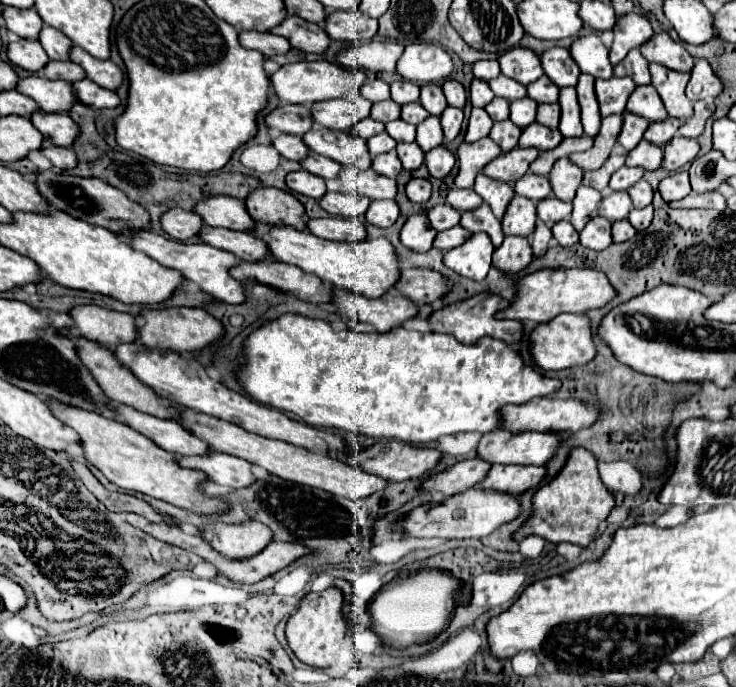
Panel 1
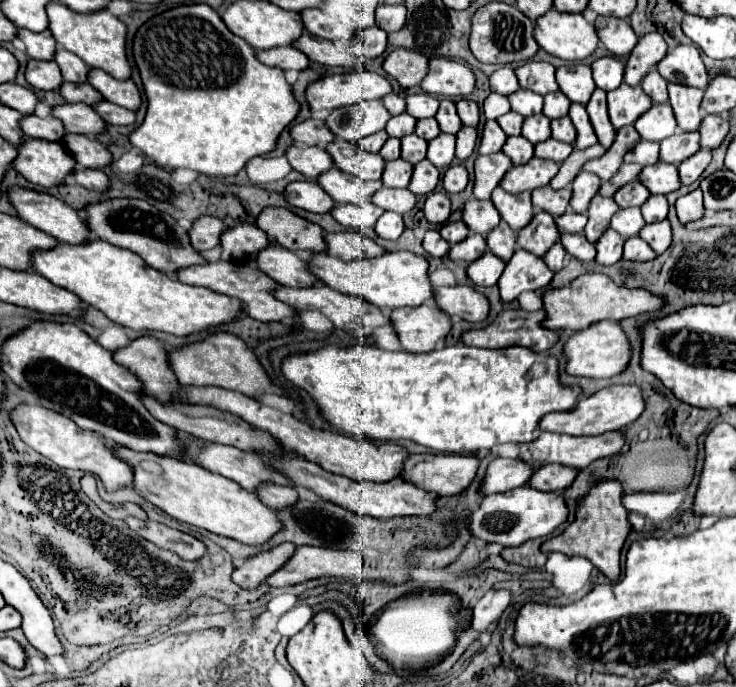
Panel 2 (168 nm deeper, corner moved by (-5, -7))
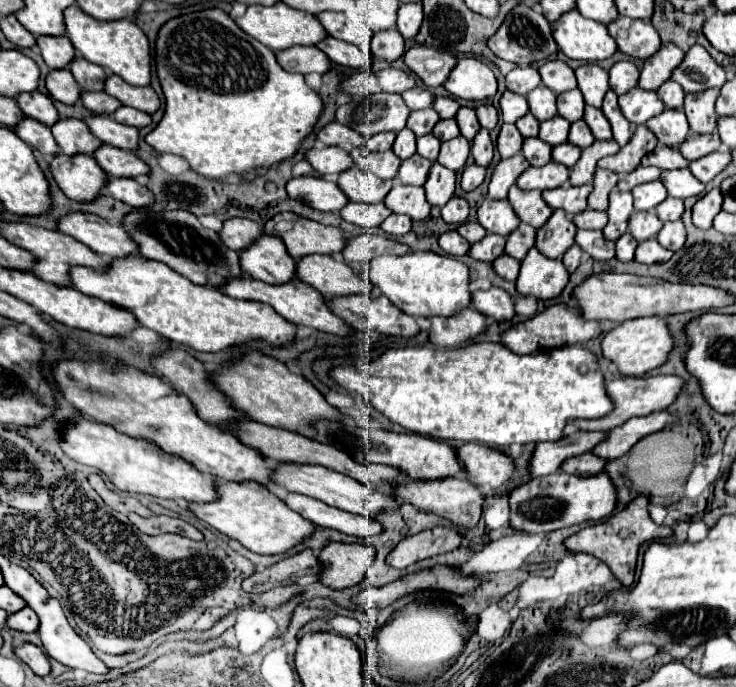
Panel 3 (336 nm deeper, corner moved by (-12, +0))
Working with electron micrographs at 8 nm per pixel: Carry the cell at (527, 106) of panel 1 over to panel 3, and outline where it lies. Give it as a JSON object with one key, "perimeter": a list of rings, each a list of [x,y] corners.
{"perimeter":[[[556,115],[548,121],[540,123],[540,139],[548,145],[560,145],[564,141],[568,141],[568,129],[570,129],[570,121],[566,121],[564,117]]]}

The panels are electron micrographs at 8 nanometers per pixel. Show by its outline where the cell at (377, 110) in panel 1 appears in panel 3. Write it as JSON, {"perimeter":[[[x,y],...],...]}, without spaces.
{"perimeter":[[[424,109],[424,111],[412,111],[408,115],[408,121],[406,121],[406,127],[412,129],[416,133],[416,137],[422,137],[426,133],[432,131],[432,125],[436,125],[438,121],[438,113],[434,109]]]}

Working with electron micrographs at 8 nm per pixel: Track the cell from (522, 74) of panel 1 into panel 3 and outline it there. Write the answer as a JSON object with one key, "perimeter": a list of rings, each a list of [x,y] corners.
{"perimeter":[[[546,61],[544,65],[538,67],[538,73],[542,77],[542,85],[552,89],[554,93],[570,91],[576,87],[576,77],[574,71],[564,63],[564,61]]]}

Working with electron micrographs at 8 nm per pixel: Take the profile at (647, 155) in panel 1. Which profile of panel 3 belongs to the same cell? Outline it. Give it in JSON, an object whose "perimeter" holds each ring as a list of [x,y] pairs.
{"perimeter":[[[688,167],[684,169],[668,169],[660,173],[660,181],[664,183],[664,187],[668,189],[668,195],[676,197],[676,199],[686,199],[686,197],[698,197],[700,193],[704,193],[704,183],[700,183]]]}

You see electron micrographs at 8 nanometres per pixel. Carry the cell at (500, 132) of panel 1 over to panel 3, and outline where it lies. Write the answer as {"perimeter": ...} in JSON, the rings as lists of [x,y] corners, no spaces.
{"perimeter":[[[528,137],[524,139],[522,143],[522,153],[524,157],[528,159],[530,165],[534,167],[540,167],[540,165],[546,165],[550,159],[552,159],[552,147],[546,145],[544,141],[540,141],[538,137]]]}

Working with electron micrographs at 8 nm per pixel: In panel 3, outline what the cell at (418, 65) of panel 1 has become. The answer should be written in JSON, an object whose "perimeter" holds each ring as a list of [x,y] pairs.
{"perimeter":[[[462,57],[458,63],[452,67],[444,87],[460,99],[470,99],[470,101],[482,101],[488,99],[496,93],[496,77],[488,65],[484,65],[478,59],[472,57]]]}

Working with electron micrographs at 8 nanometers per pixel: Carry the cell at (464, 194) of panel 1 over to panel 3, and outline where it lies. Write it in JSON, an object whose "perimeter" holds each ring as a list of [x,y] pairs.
{"perimeter":[[[484,199],[484,203],[476,211],[476,217],[488,233],[498,233],[504,237],[512,233],[512,229],[516,229],[516,225],[520,223],[506,199]]]}

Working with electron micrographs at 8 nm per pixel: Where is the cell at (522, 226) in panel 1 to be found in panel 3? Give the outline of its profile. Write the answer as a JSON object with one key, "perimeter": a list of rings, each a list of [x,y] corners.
{"perimeter":[[[556,209],[550,219],[536,231],[536,249],[550,259],[560,259],[560,255],[574,243],[574,235],[574,223],[566,217],[564,211]]]}

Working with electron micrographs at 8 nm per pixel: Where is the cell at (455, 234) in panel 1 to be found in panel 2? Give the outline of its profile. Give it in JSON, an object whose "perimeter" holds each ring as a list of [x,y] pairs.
{"perimeter":[[[469,234],[463,242],[455,244],[449,252],[449,258],[451,260],[463,260],[463,262],[473,262],[477,260],[479,256],[483,256],[487,250],[487,244],[485,244],[485,238],[481,234]]]}

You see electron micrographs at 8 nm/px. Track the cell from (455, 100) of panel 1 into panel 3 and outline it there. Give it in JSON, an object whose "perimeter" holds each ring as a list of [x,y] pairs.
{"perimeter":[[[480,103],[480,105],[476,107],[476,117],[478,117],[480,125],[486,127],[488,131],[494,129],[496,123],[498,123],[498,111],[496,111],[490,103]]]}

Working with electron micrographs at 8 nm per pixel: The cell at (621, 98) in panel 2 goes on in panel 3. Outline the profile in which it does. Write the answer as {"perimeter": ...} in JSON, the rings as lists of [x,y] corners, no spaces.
{"perimeter":[[[632,87],[628,93],[618,97],[618,105],[622,115],[634,123],[646,123],[650,117],[664,111],[664,103],[658,99],[656,91],[644,91],[640,87]]]}

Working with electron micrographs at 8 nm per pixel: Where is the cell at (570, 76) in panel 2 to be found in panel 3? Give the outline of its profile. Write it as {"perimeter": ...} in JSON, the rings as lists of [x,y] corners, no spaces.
{"perimeter":[[[586,63],[586,65],[578,67],[574,73],[576,73],[578,89],[584,95],[584,101],[592,107],[600,107],[604,93],[610,89],[608,87],[608,71],[604,71],[596,63]]]}

